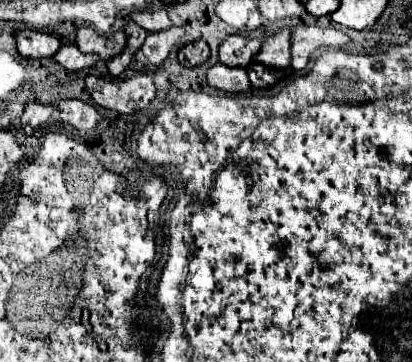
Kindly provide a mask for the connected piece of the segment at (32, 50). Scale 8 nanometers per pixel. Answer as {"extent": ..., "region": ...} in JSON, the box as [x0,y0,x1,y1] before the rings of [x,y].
{"extent":[16,30,62,58],"region":[[[38,30],[18,32],[16,42],[18,42],[18,52],[24,58],[52,58],[56,50],[62,46],[56,36]]]}

